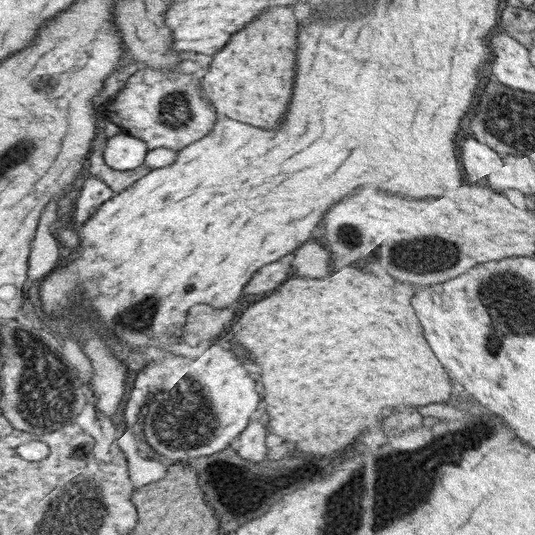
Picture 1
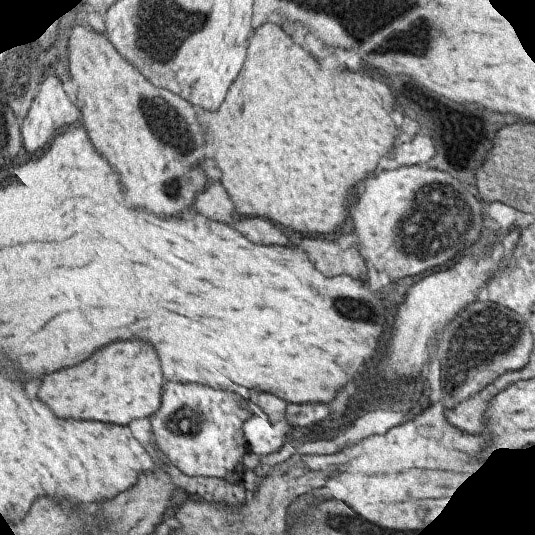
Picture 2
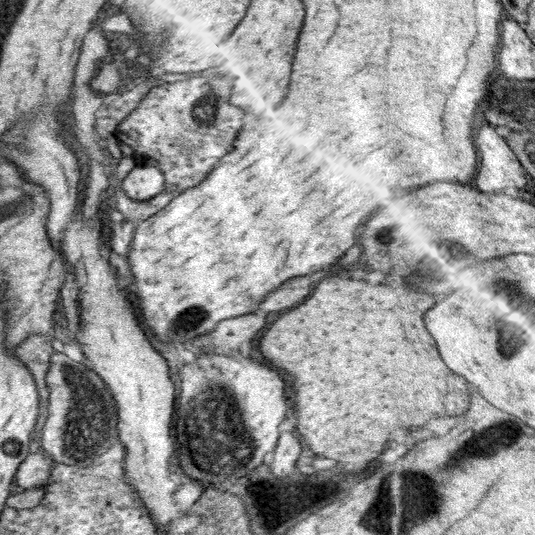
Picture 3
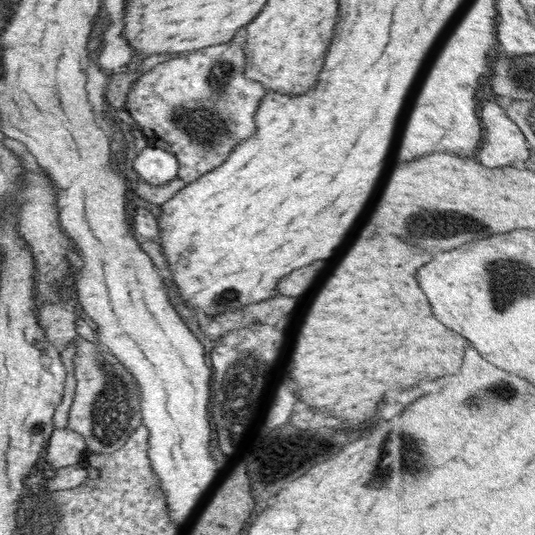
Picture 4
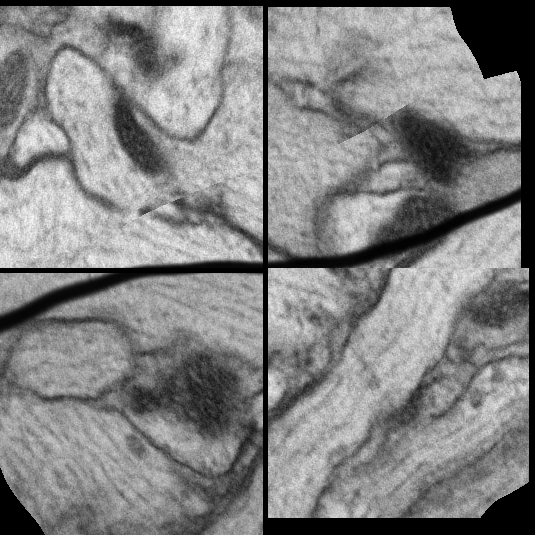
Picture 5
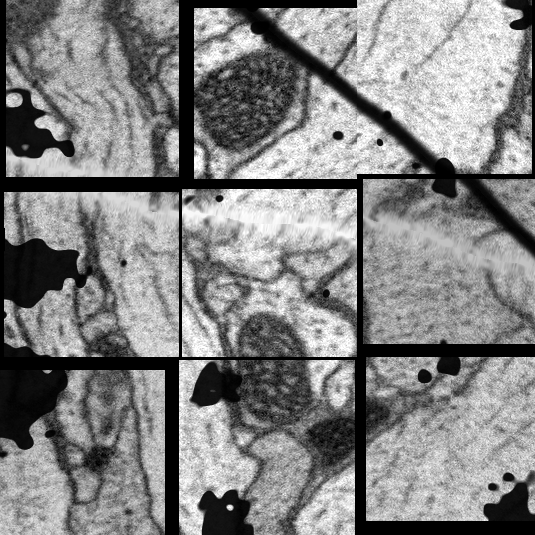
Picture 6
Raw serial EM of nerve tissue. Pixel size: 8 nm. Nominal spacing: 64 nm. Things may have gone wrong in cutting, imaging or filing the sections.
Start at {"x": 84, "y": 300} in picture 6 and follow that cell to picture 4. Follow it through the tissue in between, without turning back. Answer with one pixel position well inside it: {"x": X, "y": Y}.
{"x": 58, "y": 324}

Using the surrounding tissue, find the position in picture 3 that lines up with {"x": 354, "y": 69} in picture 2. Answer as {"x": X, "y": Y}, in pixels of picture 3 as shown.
{"x": 383, "y": 457}

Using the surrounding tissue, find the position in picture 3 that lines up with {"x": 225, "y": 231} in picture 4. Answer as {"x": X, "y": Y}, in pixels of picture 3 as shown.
{"x": 199, "y": 250}

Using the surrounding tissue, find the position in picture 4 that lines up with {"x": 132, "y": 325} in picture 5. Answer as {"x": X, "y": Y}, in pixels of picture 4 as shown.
{"x": 297, "y": 98}

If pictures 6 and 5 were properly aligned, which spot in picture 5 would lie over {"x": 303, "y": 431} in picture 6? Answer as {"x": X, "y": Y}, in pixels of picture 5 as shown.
{"x": 437, "y": 185}

